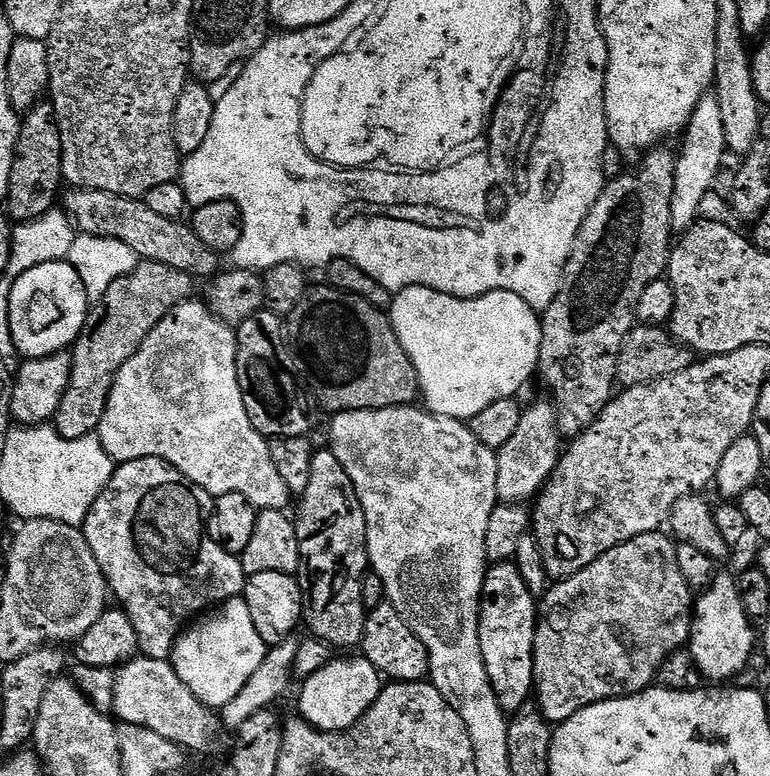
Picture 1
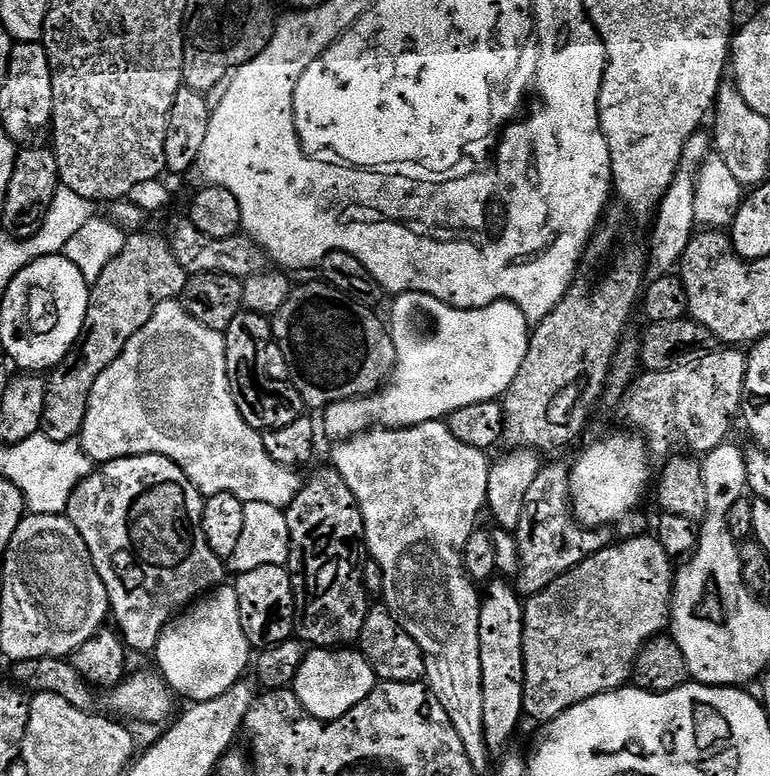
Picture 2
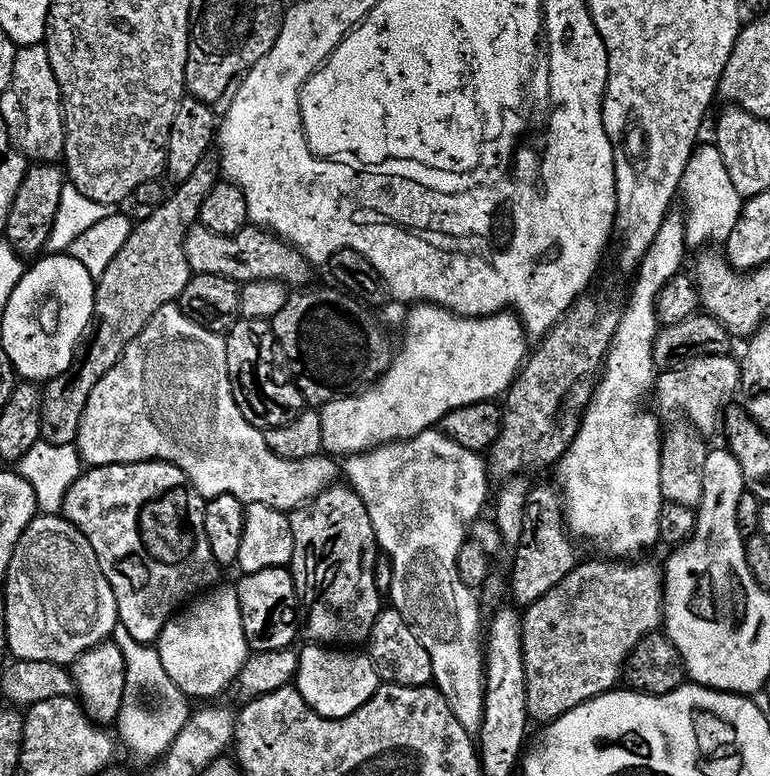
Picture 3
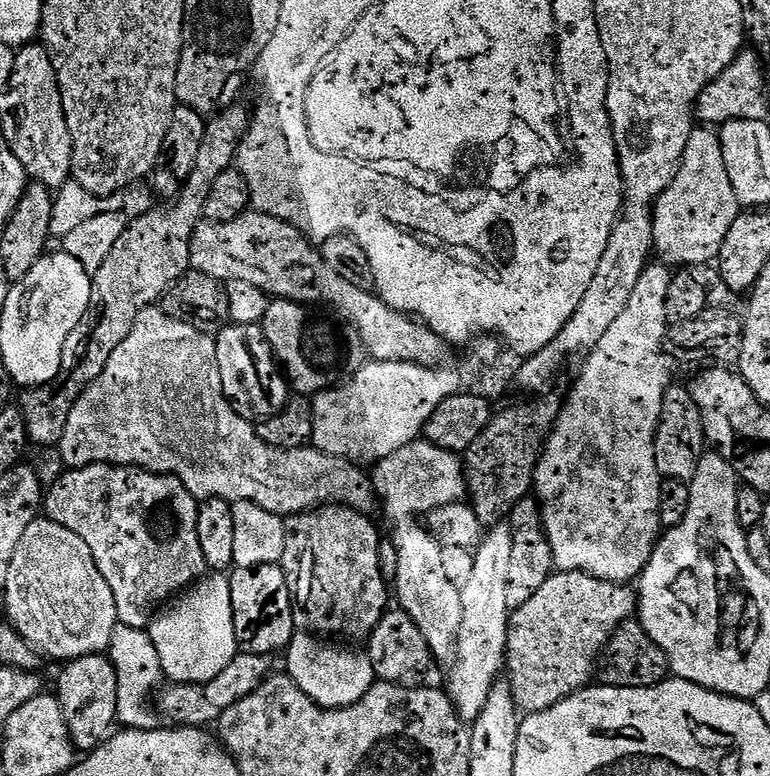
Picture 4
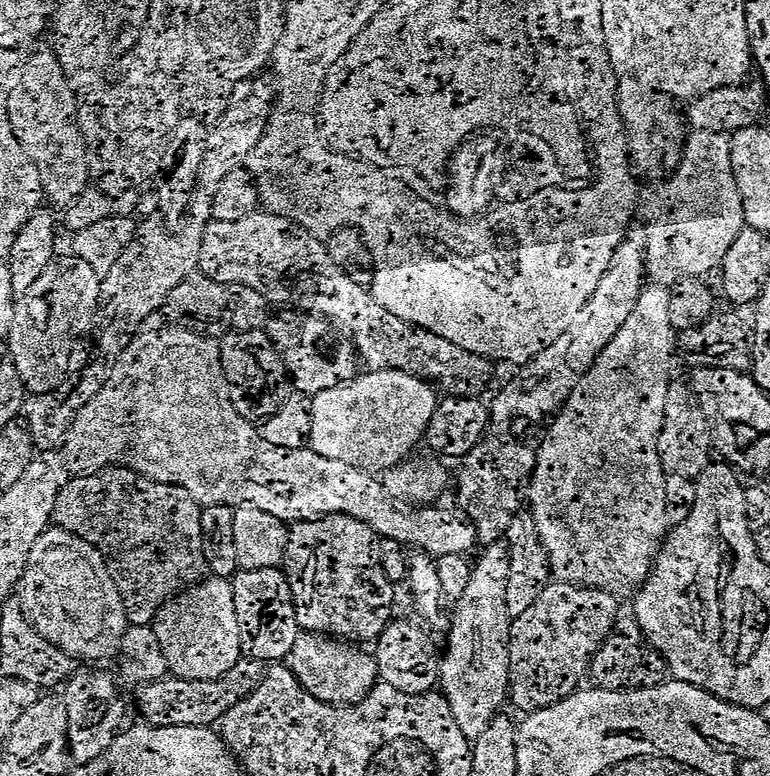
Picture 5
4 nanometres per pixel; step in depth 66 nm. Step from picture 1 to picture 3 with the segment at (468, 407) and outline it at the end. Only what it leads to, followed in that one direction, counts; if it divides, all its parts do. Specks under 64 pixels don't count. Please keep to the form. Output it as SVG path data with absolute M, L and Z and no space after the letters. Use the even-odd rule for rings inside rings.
M423 302L417 303L415 306L409 308L412 309L409 310L408 321L404 324L404 349L402 349L401 352L399 349L398 355L392 361L392 367L383 373L375 384L351 396L341 396L339 400L332 400L319 409L320 417L322 418L324 447L333 457L347 458L362 452L368 452L372 448L379 448L382 444L392 444L395 440L409 440L412 436L417 436L423 432L435 429L437 425L446 418L446 414L450 414L462 406L495 401L507 393L508 389L512 386L512 381L519 376L520 369L523 368L526 363L526 357L530 352L530 344L528 348L527 342L529 343L529 341L526 339L524 326L515 315L457 316L455 312L448 312L445 308L437 306L437 304L425 304Z

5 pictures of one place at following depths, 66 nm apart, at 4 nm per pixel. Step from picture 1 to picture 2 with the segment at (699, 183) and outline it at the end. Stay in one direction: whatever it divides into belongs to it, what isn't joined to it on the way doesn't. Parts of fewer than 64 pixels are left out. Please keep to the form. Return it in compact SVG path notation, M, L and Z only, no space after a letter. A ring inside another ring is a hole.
M697 134L690 138L684 151L684 159L676 180L668 188L668 192L660 199L655 209L656 225L652 228L652 244L650 240L650 256L660 267L660 270L672 270L677 267L678 261L686 254L686 246L690 246L693 236L698 231L698 221L694 200L696 198L696 175L701 164L704 163L710 152L710 140L704 134ZM709 148L709 149L708 149Z

